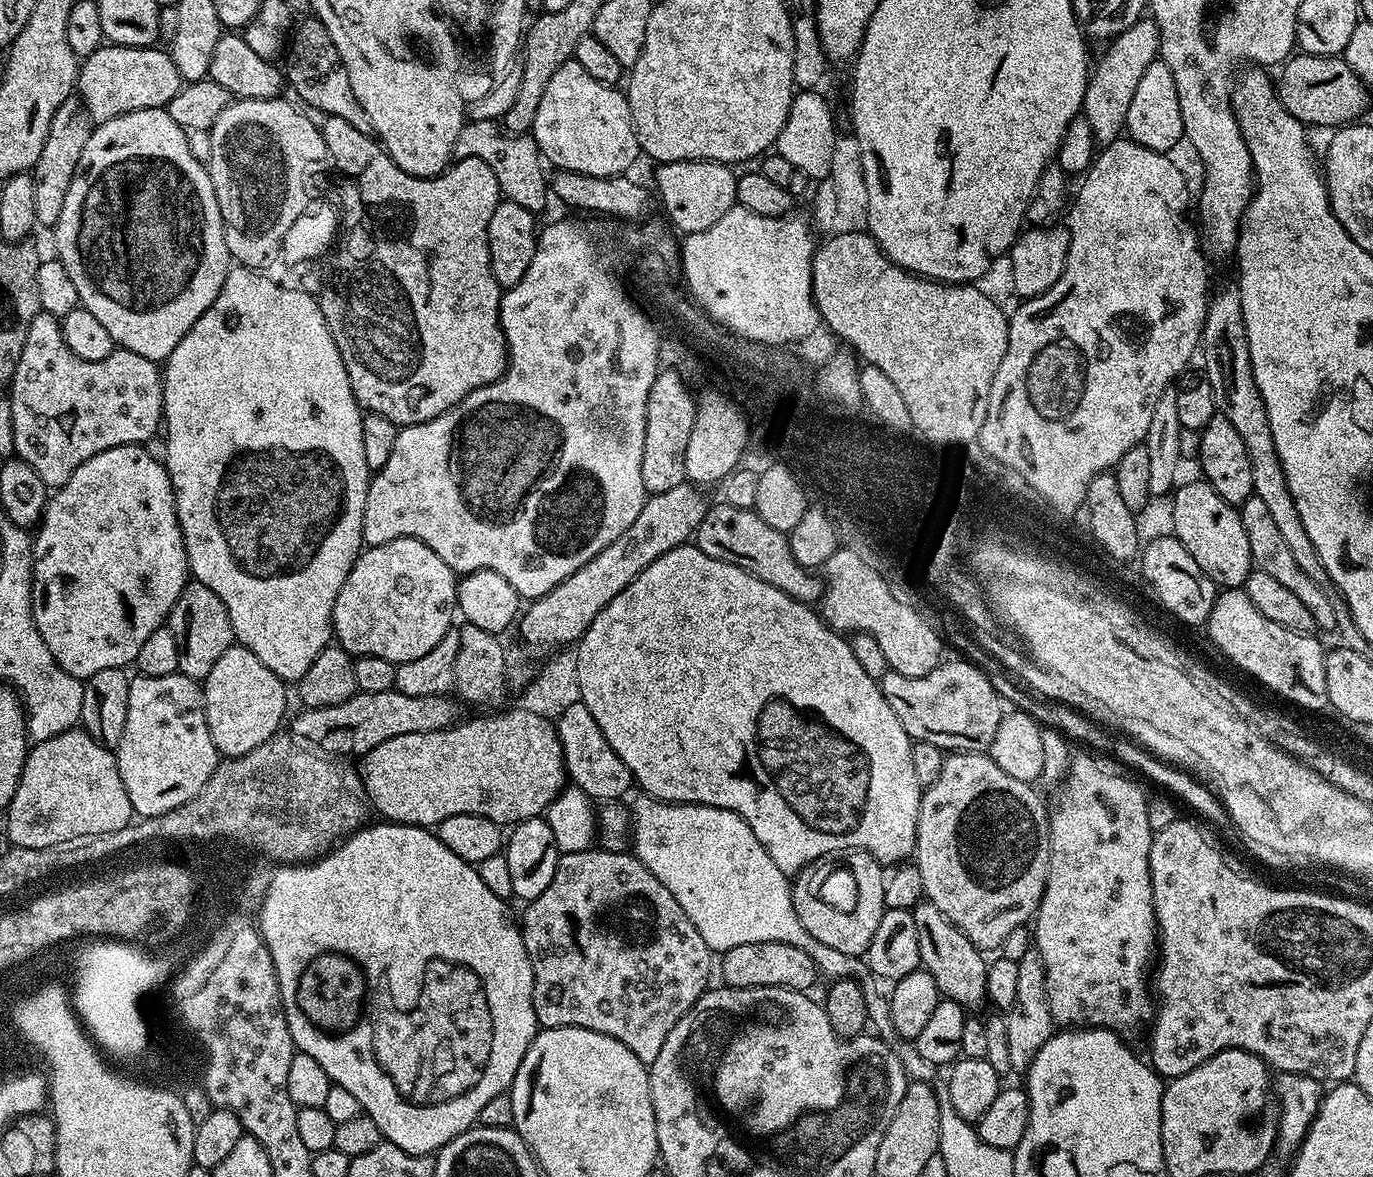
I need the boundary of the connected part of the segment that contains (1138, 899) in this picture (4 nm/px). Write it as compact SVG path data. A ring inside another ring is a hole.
M1080 755L1084 756L1069 759L1060 793L1050 804L1050 870L1034 917L1034 950L1045 970L1049 1010L1057 1025L1109 1028L1127 1034L1154 1016L1148 963L1157 955L1158 933L1148 861L1154 835L1148 817L1149 797L1135 779L1103 772L1095 755Z

